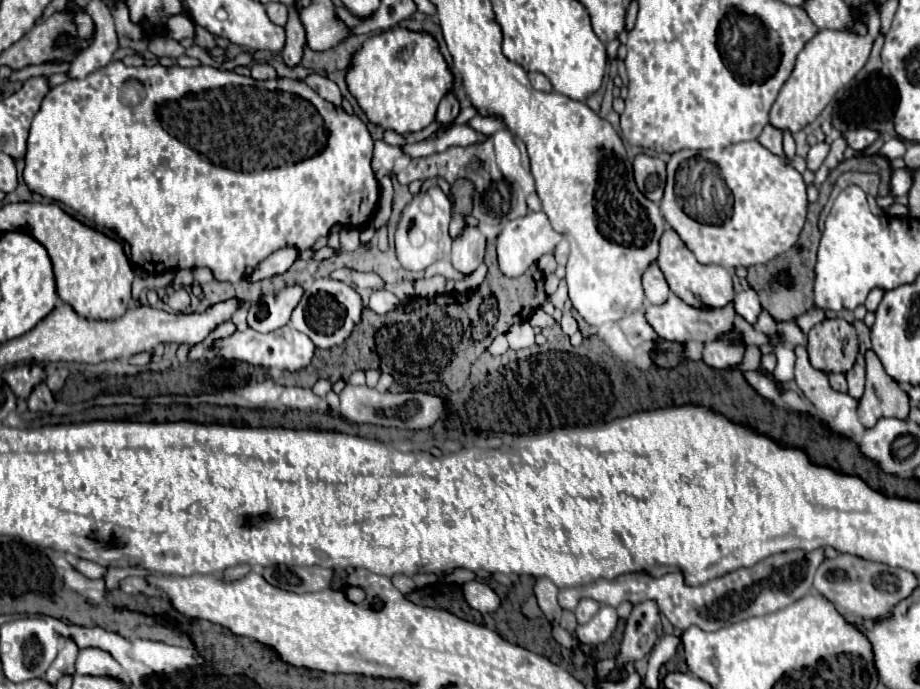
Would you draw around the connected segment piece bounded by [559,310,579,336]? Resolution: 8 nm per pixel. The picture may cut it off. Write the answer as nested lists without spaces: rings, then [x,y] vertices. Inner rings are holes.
[[[565,310],[565,312],[563,312],[563,318],[561,318],[561,322],[559,322],[559,324],[561,324],[563,332],[565,332],[565,334],[569,334],[569,336],[573,336],[573,334],[579,330],[579,328],[577,328],[577,320],[571,316],[571,312],[569,312],[569,310]]]

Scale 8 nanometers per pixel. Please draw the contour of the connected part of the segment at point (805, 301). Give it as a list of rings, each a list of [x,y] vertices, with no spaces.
[[[811,210],[809,220],[801,232],[801,240],[795,244],[787,260],[783,256],[769,260],[767,264],[761,266],[749,266],[747,268],[747,282],[749,286],[759,294],[761,306],[777,320],[777,322],[793,322],[801,314],[813,308],[813,266],[817,260],[817,246],[815,242],[819,240],[819,228],[817,228],[817,214]]]

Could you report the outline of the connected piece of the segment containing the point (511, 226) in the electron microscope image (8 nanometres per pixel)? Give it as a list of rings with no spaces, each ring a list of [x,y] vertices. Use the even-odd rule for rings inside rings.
[[[529,212],[523,218],[507,222],[505,228],[497,236],[497,256],[499,256],[501,272],[505,276],[521,276],[543,254],[553,252],[553,248],[559,244],[559,240],[561,240],[561,234],[557,234],[551,228],[551,224],[543,212]]]

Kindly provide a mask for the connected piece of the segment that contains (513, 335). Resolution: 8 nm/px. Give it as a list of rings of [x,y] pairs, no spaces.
[[[521,322],[509,328],[507,332],[507,340],[509,340],[509,348],[519,350],[519,348],[529,348],[535,344],[535,336],[533,336],[533,328],[529,326],[529,322]]]

